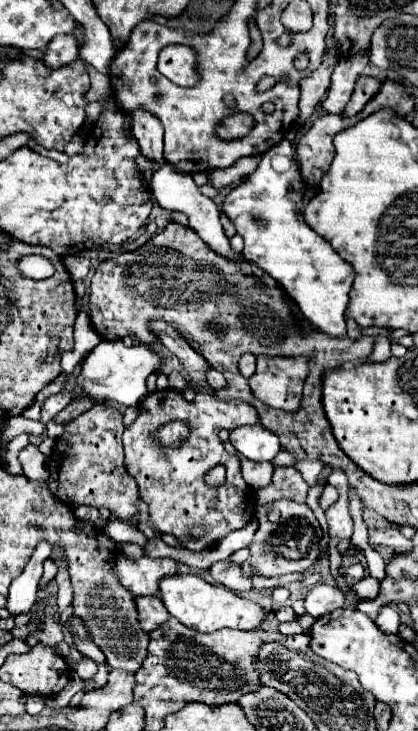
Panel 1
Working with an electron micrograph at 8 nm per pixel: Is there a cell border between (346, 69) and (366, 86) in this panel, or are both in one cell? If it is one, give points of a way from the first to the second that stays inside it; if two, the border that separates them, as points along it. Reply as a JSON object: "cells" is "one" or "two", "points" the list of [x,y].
{"cells":"two","points":[[341,115],[342,111],[344,110],[344,107],[346,106],[346,103],[350,100],[357,78],[361,75]]}

